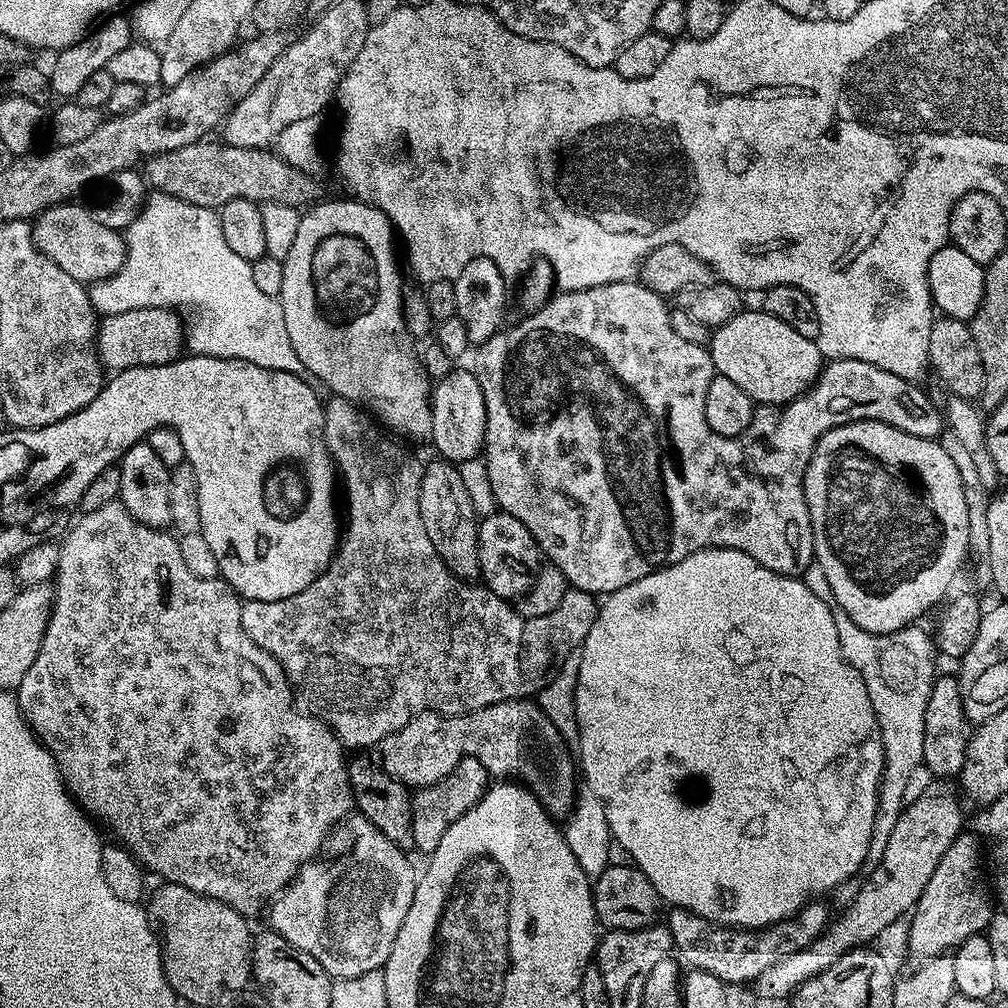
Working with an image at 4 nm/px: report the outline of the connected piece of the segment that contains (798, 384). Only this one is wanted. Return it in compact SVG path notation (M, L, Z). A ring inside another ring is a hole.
M741 310L737 316L730 318L730 322L715 329L710 343L711 363L719 375L742 386L742 390L746 390L746 394L750 394L750 398L756 401L757 405L789 404L791 400L797 400L799 396L804 395L819 379L821 369L826 363L825 357L820 355L820 344L798 334L794 326L786 326L786 322L774 318L768 312L748 311Z

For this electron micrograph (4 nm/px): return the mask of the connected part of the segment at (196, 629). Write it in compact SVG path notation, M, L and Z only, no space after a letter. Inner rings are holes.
M119 499L106 502L106 506L85 512L79 518L81 520L77 524L75 521L59 541L60 557L50 622L38 658L34 658L34 666L26 670L26 678L22 678L14 692L20 713L54 758L64 786L76 803L93 817L101 816L120 835L119 841L150 872L164 876L160 878L169 884L186 886L238 910L245 918L252 918L260 907L263 909L266 902L279 896L292 879L300 875L302 865L320 855L328 833L353 811L349 761L344 760L346 749L324 721L299 707L292 708L294 693L282 666L269 652L262 650L242 626L240 597L225 580L190 574L190 570L182 566L180 546L171 531L148 528L138 522Z

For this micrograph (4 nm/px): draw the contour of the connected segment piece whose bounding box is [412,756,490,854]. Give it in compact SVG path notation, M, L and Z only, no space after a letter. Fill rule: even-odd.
M464 756L458 766L446 778L434 782L430 786L419 789L412 796L412 829L414 830L415 851L430 854L442 842L442 836L462 814L473 808L490 787L490 777L486 766L478 762L478 758Z

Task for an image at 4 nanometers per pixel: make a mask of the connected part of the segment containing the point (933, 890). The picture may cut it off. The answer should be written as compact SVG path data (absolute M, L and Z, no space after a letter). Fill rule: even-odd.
M962 834L952 843L950 850L942 854L942 862L934 869L930 882L926 882L926 890L918 898L915 908L910 913L912 925L908 928L908 952L916 962L935 960L937 956L951 953L966 938L981 935L987 929L988 923L994 915L994 896L990 891L990 884L984 881L984 872L980 869L982 860L982 844L975 835Z

